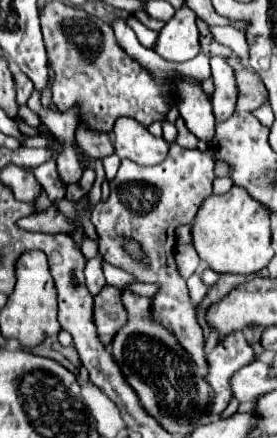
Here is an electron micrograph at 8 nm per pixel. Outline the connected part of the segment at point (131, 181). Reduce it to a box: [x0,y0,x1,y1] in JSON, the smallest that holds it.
[91,144,215,370]

